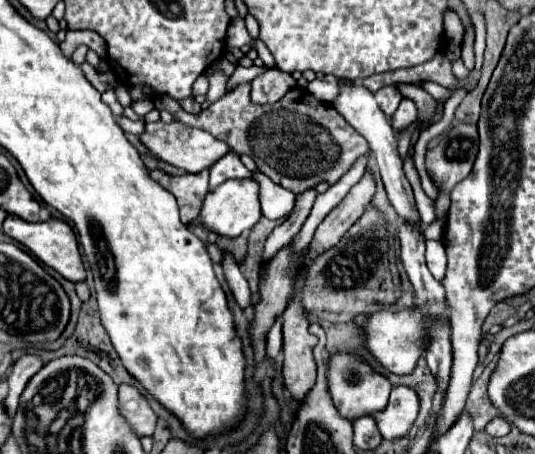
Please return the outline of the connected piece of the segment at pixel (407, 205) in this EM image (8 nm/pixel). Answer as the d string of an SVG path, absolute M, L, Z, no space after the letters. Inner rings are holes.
M342 84L340 86L340 94L338 98L334 100L334 106L338 108L338 112L346 118L346 122L350 122L350 126L354 126L364 138L366 142L370 144L372 148L372 154L376 156L378 160L378 168L380 168L380 176L382 176L382 182L386 186L386 192L388 192L388 198L390 198L390 204L394 206L396 214L404 220L404 222L420 222L420 214L418 214L418 208L416 208L416 202L414 202L414 194L412 194L412 186L410 182L406 180L404 176L404 170L402 170L402 160L398 156L398 150L396 150L396 144L398 144L398 136L390 124L390 120L384 116L384 112L378 108L376 100L374 100L374 94L360 86L360 84L354 84L354 86L346 86Z

